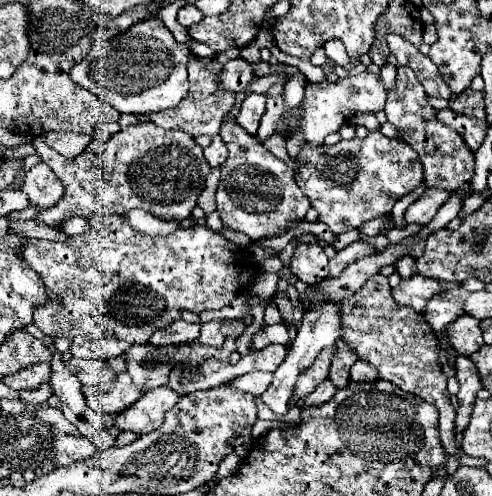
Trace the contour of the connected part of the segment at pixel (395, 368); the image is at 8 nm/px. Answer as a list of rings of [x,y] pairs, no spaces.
[[[378,274],[372,276],[352,298],[342,300],[342,338],[356,348],[360,360],[366,360],[378,368],[380,378],[406,392],[412,392],[414,396],[420,396],[424,402],[438,408],[444,450],[448,454],[456,454],[458,444],[454,440],[454,408],[450,404],[450,394],[446,390],[446,378],[438,356],[438,338],[434,330],[428,328],[424,314],[418,314],[414,308],[398,306],[392,300],[388,280]]]

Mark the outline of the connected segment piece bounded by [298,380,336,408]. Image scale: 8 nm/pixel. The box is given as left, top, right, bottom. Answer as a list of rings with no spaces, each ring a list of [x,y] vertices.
[[[324,380],[322,384],[316,386],[316,390],[314,390],[308,398],[300,400],[298,406],[304,408],[304,406],[308,406],[308,404],[312,404],[312,402],[314,402],[314,404],[324,404],[324,402],[330,400],[334,394],[336,394],[336,386],[334,386],[330,380]]]

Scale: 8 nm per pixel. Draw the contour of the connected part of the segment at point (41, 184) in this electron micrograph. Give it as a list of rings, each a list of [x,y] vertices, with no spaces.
[[[40,162],[24,174],[22,192],[28,196],[30,206],[44,210],[56,206],[56,202],[64,194],[64,184],[44,162]]]

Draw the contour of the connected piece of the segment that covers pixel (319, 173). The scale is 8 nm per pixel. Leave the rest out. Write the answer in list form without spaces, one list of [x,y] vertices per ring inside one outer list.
[[[378,130],[368,132],[366,138],[354,138],[354,140],[340,140],[334,146],[304,146],[298,158],[304,158],[306,164],[298,166],[296,182],[302,188],[302,192],[308,196],[312,208],[318,210],[320,222],[324,222],[334,234],[348,232],[352,228],[358,228],[362,222],[390,214],[392,206],[396,200],[412,192],[418,184],[422,184],[424,174],[422,174],[422,164],[416,152],[406,152],[406,142],[400,138],[386,138]]]

